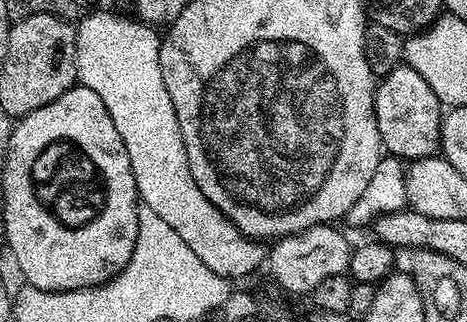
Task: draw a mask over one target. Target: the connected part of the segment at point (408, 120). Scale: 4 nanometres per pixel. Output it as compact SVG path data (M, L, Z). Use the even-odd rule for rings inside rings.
M400 65L387 75L378 80L375 89L375 116L377 117L377 129L382 150L388 156L400 161L414 161L417 159L432 158L440 150L439 130L443 124L445 111L441 106L437 93L429 89L429 84L421 73L417 73L411 67Z

